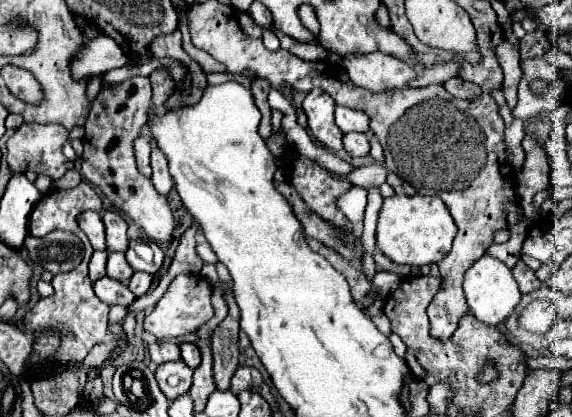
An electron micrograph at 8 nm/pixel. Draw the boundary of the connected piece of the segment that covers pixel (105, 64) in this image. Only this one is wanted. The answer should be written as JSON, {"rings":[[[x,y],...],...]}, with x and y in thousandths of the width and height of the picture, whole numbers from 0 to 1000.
{"rings":[[[173,84],[170,94],[149,103],[135,141],[128,146],[124,170],[131,189],[145,189],[145,185],[187,175],[201,161],[215,161],[219,146],[222,137],[201,98],[191,94],[187,84]]]}

